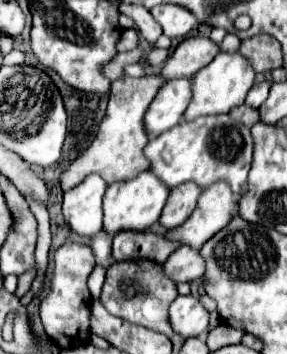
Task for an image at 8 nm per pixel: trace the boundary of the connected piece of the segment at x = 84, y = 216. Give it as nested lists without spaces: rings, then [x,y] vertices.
[[[90,174],[84,182],[64,194],[62,214],[72,232],[90,238],[102,230],[104,192],[106,182],[98,174]]]

